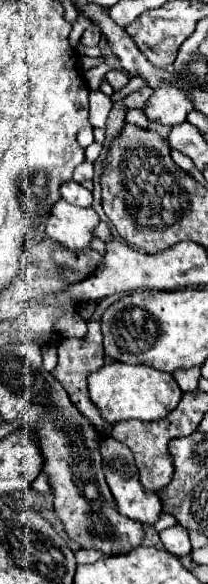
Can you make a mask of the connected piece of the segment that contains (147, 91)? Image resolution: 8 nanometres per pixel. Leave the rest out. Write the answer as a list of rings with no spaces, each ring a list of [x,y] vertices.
[[[141,87],[139,91],[133,91],[129,93],[127,97],[123,97],[123,107],[129,111],[129,109],[143,109],[147,99],[151,97],[153,89],[151,87]]]

